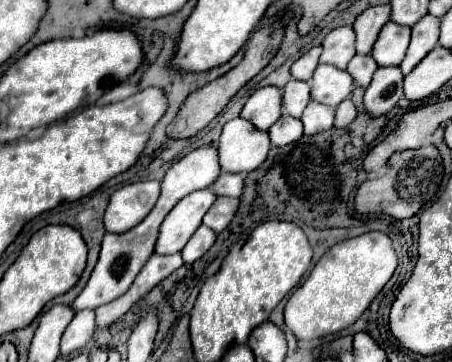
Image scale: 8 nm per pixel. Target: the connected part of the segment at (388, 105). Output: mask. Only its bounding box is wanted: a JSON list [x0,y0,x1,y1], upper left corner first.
[363,67,403,117]

